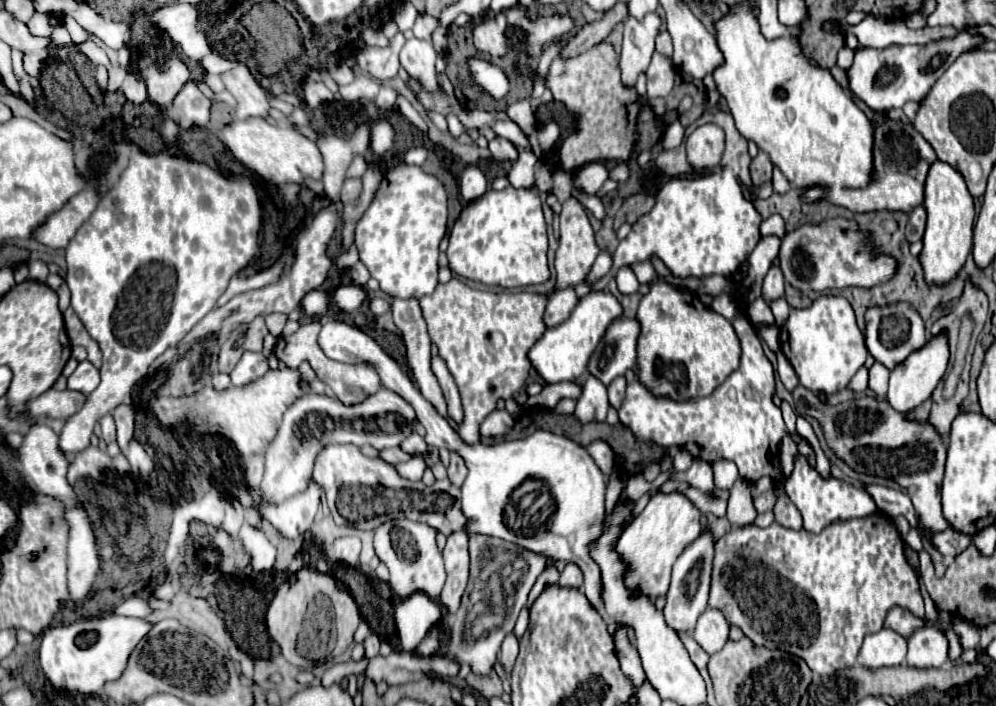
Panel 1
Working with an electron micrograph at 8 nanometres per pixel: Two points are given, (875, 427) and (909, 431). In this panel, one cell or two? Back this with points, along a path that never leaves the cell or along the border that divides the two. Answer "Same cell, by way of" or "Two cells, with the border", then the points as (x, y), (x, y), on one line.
Same cell, by way of (892, 439)

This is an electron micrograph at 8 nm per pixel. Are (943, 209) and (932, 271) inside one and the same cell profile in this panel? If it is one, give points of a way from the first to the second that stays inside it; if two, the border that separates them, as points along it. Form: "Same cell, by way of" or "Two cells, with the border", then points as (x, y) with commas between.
Same cell, by way of (944, 230), (930, 260)

